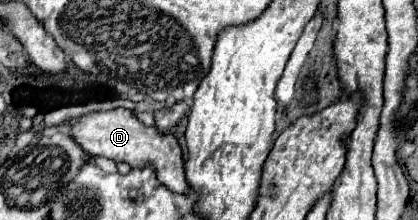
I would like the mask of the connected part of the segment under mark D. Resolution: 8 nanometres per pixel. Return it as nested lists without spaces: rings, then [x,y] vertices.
[[[112,108],[112,110],[98,110],[84,114],[80,118],[72,118],[64,122],[64,130],[72,136],[72,140],[88,154],[88,156],[104,156],[116,162],[128,162],[132,168],[140,164],[152,162],[158,172],[158,180],[178,192],[188,194],[190,186],[184,176],[184,154],[178,146],[178,140],[172,132],[158,132],[156,128],[144,126],[132,112],[126,108]]]

